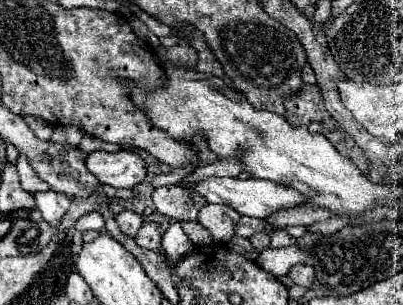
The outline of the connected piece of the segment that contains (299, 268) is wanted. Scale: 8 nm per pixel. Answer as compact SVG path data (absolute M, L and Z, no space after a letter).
M296 265L294 269L290 269L288 277L290 277L294 283L298 283L298 285L302 285L302 287L308 289L308 287L314 283L314 269L308 267L308 265Z

